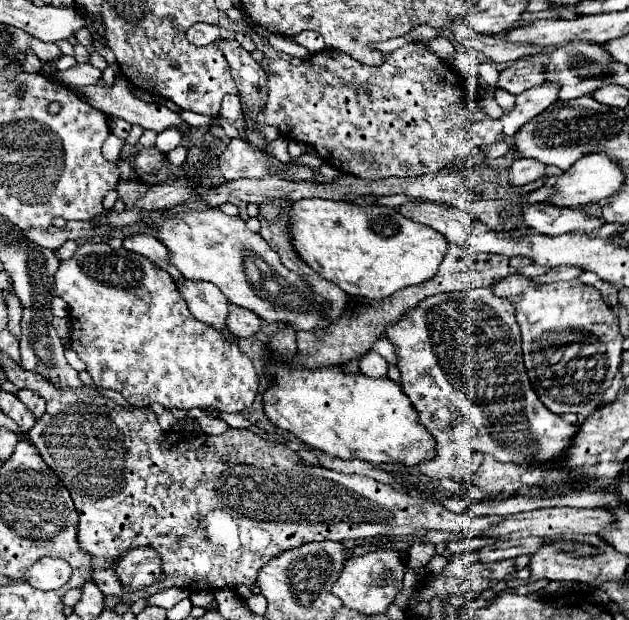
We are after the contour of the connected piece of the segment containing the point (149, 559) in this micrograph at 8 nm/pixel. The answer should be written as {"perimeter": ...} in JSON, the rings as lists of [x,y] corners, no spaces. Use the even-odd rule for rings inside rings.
{"perimeter":[[[131,548],[113,562],[113,572],[117,574],[125,594],[133,594],[163,578],[161,556],[153,548]]]}

